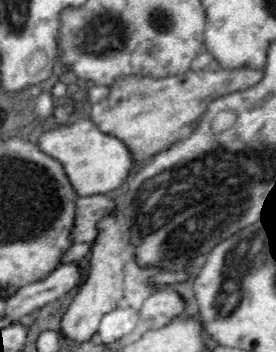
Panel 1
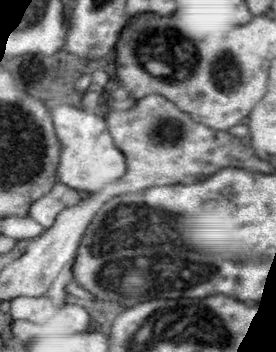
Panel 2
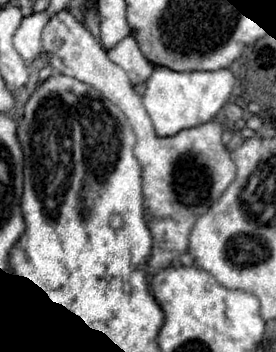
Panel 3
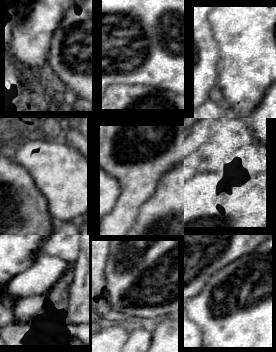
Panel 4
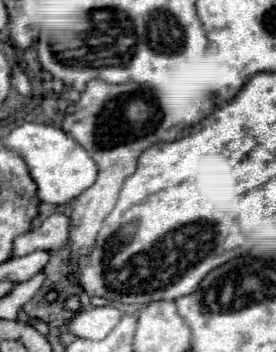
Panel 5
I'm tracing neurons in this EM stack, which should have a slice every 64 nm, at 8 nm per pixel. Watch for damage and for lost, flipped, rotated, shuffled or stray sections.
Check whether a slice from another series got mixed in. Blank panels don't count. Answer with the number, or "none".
none

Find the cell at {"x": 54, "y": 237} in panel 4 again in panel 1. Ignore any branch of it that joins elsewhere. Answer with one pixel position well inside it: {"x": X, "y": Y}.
{"x": 90, "y": 209}

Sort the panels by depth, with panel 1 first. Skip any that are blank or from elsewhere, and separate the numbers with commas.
1, 2, 3, 4, 5

